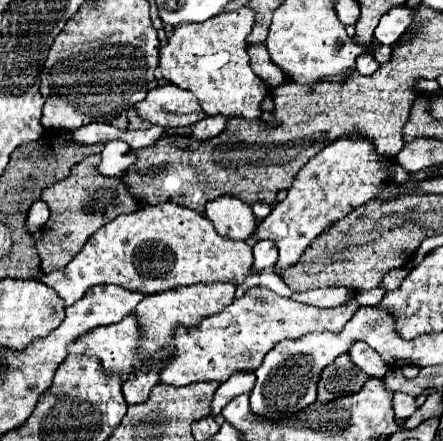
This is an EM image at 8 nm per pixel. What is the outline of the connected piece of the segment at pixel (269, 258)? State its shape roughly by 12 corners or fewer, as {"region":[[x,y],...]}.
{"region":[[271,240],[253,246],[253,270],[271,272],[277,246]]}

